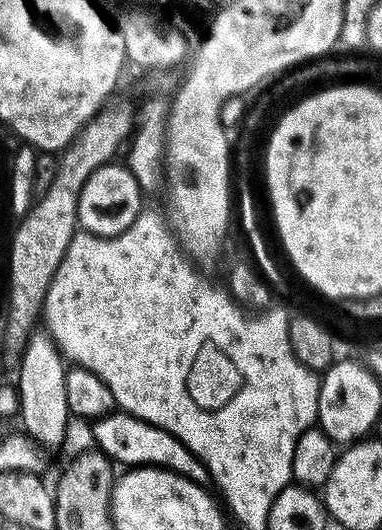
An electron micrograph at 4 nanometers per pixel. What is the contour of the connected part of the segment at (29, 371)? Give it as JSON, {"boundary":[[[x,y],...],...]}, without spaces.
{"boundary":[[[36,330],[28,337],[28,344],[19,357],[20,363],[20,411],[18,420],[24,423],[23,431],[41,449],[56,448],[64,440],[64,431],[68,428],[70,413],[66,402],[64,378],[66,364],[59,351],[52,343],[52,337],[47,331]]]}

